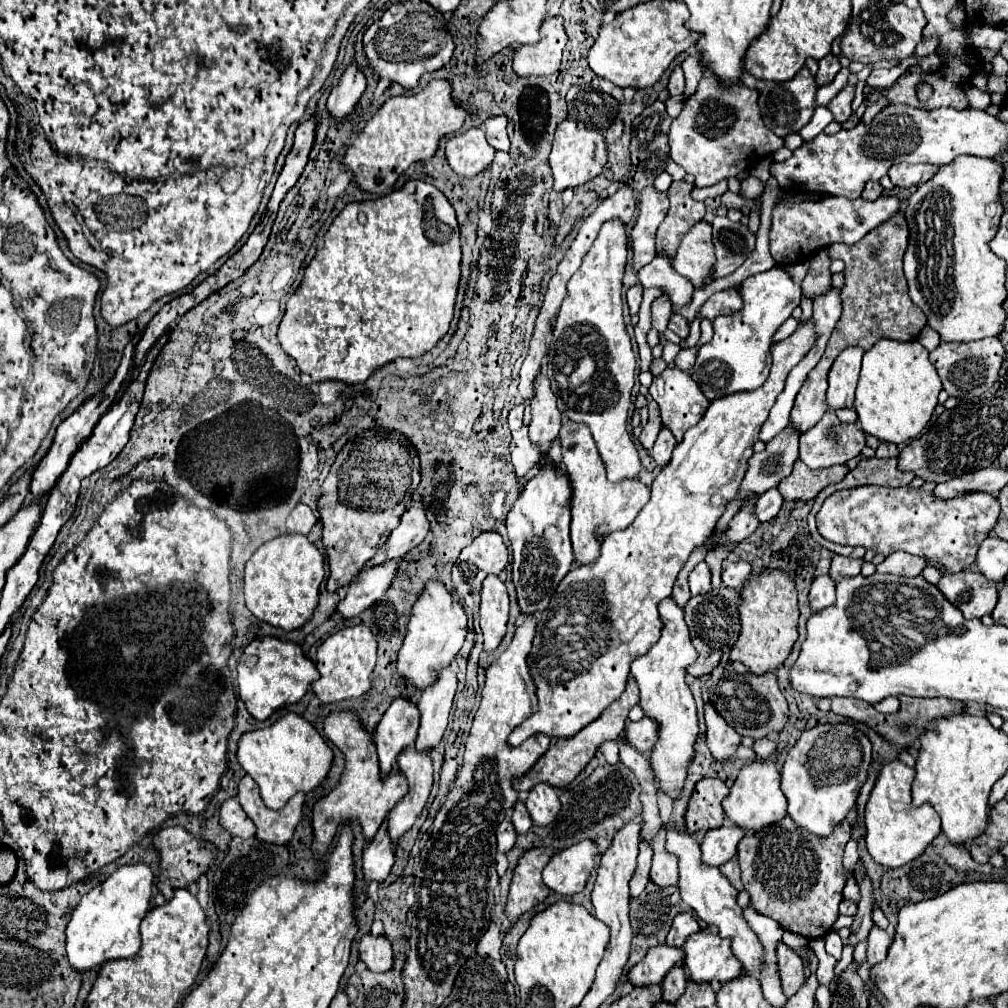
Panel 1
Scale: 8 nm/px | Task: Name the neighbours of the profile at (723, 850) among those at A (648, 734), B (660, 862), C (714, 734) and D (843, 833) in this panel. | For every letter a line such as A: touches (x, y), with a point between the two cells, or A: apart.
A: apart
B: apart
C: apart
D: touches (738, 843)

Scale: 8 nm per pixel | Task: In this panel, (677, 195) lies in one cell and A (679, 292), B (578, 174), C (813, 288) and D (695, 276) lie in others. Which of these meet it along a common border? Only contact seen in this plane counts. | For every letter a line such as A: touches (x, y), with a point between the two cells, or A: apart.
A: touches (665, 256)
B: apart
C: apart
D: touches (681, 236)

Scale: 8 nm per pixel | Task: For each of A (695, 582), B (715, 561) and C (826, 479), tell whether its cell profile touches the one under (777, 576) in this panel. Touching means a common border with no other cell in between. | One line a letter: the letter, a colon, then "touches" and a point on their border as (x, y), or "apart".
A: apart
B: apart
C: apart

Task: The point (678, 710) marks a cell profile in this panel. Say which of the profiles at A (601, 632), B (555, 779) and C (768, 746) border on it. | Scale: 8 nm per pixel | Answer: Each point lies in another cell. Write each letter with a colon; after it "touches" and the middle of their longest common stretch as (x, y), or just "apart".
A: touches (658, 639)
B: touches (637, 687)
C: apart

